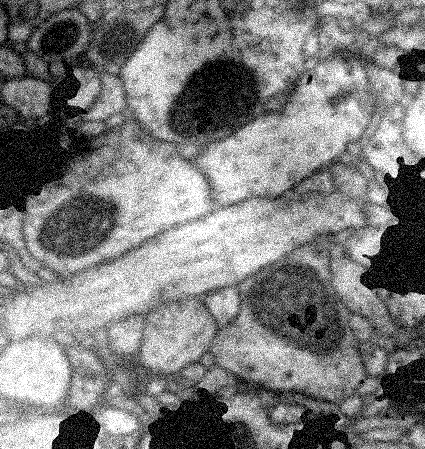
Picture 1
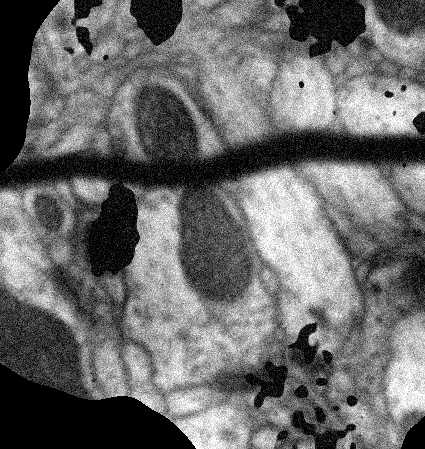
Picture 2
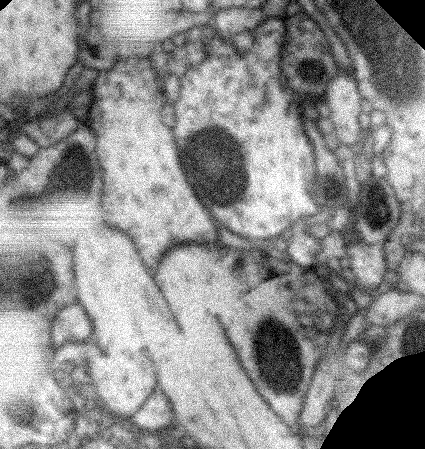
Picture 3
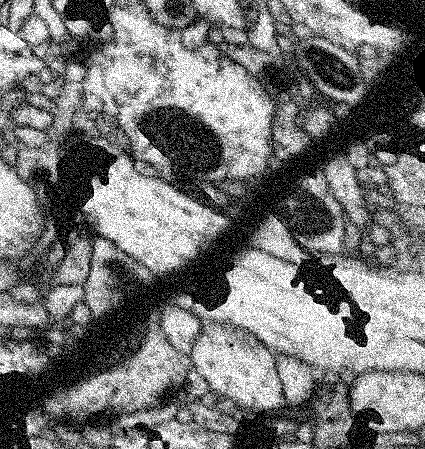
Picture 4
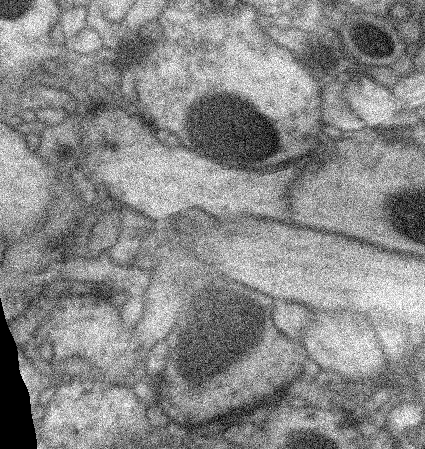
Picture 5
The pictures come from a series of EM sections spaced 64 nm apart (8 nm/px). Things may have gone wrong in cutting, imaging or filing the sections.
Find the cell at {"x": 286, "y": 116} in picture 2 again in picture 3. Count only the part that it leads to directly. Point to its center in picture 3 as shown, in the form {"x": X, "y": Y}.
{"x": 123, "y": 377}

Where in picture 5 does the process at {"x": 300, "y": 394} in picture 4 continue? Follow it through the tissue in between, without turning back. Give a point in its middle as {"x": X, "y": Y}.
{"x": 393, "y": 337}

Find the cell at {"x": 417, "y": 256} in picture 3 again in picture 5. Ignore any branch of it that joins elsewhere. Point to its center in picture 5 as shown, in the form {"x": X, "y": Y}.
{"x": 423, "y": 88}

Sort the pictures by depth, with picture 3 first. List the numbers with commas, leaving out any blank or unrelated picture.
3, 4, 5, 1, 2

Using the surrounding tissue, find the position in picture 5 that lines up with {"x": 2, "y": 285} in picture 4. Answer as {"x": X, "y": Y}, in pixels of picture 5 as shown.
{"x": 33, "y": 263}

